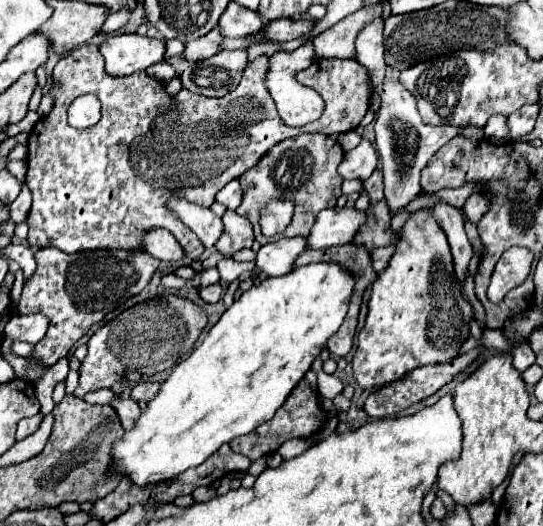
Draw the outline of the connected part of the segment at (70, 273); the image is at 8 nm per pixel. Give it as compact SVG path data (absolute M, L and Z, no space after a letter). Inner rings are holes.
M56 247L36 251L36 271L24 283L22 297L18 303L20 313L42 313L50 319L48 333L34 347L36 359L44 365L54 365L66 357L72 345L104 315L116 309L128 297L140 293L160 261L148 257L144 251L88 251L68 255Z

